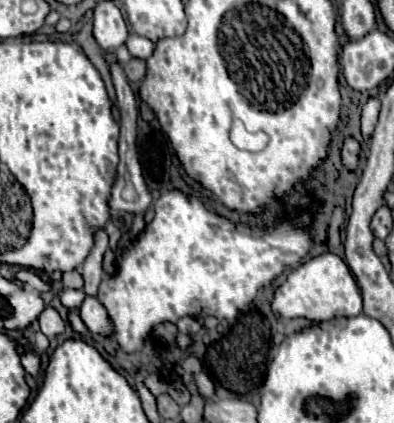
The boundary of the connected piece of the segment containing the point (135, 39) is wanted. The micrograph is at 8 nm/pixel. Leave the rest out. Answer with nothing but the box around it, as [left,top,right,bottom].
[126,33,154,59]

